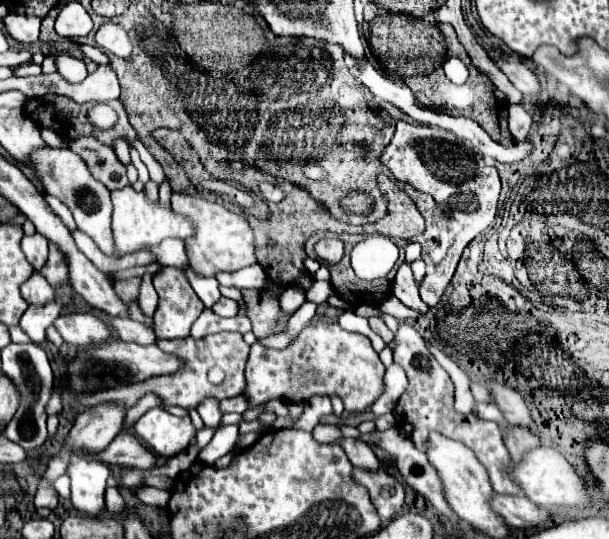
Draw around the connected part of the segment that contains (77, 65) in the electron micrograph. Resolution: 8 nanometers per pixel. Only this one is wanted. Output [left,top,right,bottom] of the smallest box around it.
[56,54,88,82]

